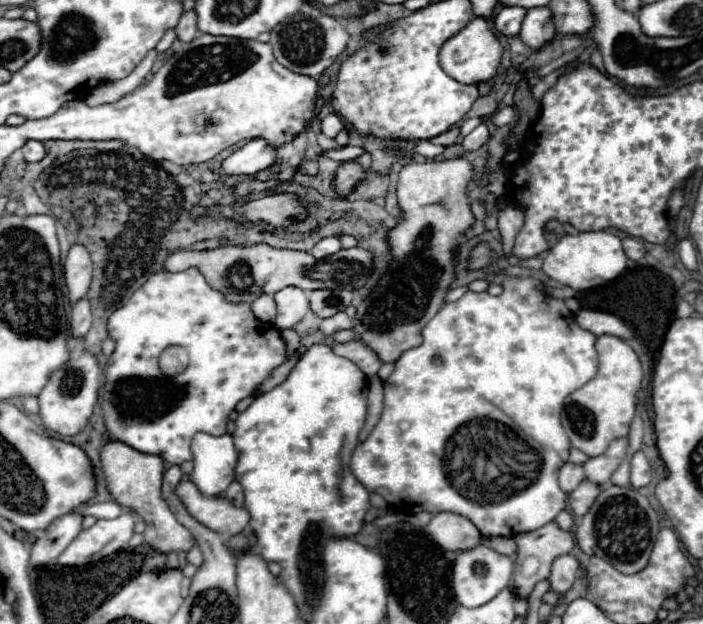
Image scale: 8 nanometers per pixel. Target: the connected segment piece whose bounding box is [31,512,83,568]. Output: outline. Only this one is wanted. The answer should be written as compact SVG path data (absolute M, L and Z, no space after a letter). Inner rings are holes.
M79 512L57 518L31 546L31 568L53 564L59 554L71 544L71 540L81 532L81 520L83 516Z

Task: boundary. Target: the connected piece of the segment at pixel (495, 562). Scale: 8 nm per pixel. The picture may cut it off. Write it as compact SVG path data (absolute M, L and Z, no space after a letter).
M481 544L473 550L459 552L459 556L453 564L453 592L455 592L455 598L461 606L475 608L475 606L489 602L503 588L507 588L511 582L511 576L513 576L513 560L509 556L497 554L495 550Z

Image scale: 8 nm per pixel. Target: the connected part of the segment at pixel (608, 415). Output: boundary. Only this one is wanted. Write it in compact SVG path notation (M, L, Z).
M599 336L595 342L599 354L599 370L591 382L565 398L561 424L573 448L583 450L587 456L599 456L615 438L629 434L637 410L637 394L643 382L643 368L635 350L621 338Z

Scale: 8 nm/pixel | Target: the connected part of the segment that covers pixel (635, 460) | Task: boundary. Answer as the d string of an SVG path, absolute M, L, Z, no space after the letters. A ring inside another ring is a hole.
M637 452L631 458L631 486L643 488L651 482L651 464L643 452Z

